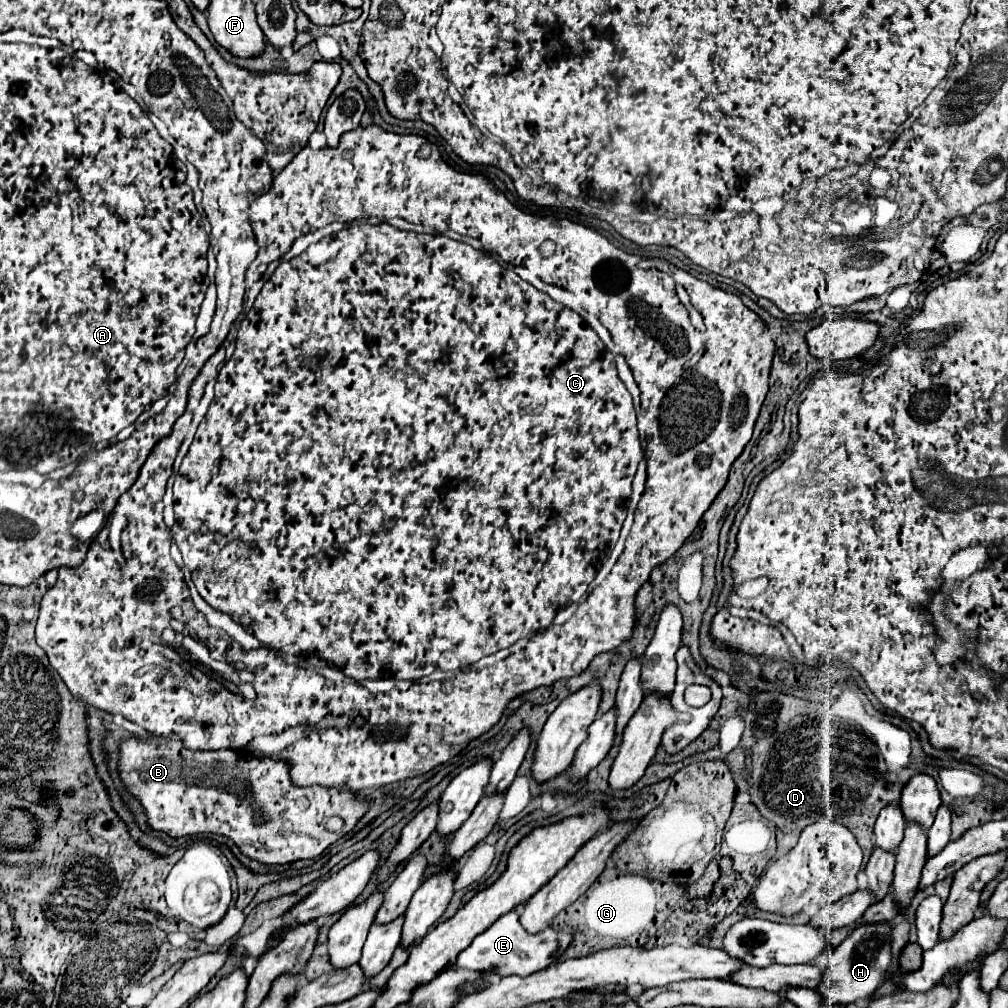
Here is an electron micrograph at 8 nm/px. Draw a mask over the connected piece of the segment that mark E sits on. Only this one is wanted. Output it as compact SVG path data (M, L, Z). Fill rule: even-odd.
M510 911L510 913L502 915L496 923L492 923L492 927L488 927L484 933L480 933L470 943L470 947L466 947L458 955L452 969L460 967L460 969L470 969L470 971L486 971L486 969L496 969L498 967L500 977L506 977L506 975L526 977L534 971L542 971L548 965L552 965L556 961L556 957L562 953L562 949L568 947L570 939L572 939L570 935L558 933L552 927L544 929L542 933L530 935L522 929L522 925L516 917L516 911Z

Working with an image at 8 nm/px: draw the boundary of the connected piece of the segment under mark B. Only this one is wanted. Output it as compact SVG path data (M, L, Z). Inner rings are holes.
M130 737L126 741L122 741L122 753L120 753L120 773L122 773L122 779L128 787L128 791L140 799L140 803L144 805L144 809L148 811L148 825L154 829L154 831L166 831L170 833L172 837L182 837L182 835L196 835L196 833L216 833L216 835L226 835L250 857L262 861L262 863L290 863L290 861L296 861L296 859L312 859L316 855L320 855L330 843L334 843L336 839L340 839L342 835L346 835L356 823L358 819L366 813L368 805L366 801L356 801L356 795L346 791L346 789L326 789L326 787L320 787L320 785L312 785L312 787L294 787L290 777L288 777L288 765L284 761L276 761L276 759L256 759L252 755L246 755L246 753L238 753L238 751L232 751L232 749L222 749L222 751L188 751L180 745L178 739L170 739L170 737L152 737L150 741L142 741L142 739L136 739L136 737ZM330 817L340 817L344 819L344 827L342 831L330 831L326 829L326 823Z

